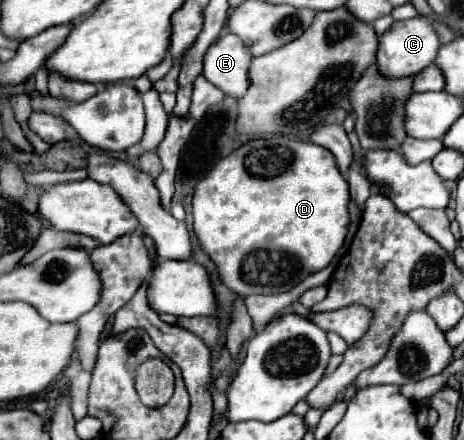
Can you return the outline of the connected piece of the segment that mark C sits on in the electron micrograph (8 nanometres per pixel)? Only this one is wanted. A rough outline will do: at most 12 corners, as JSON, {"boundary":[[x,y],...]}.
{"boundary":[[423,16],[393,22],[375,56],[391,80],[415,76],[441,42]]}

